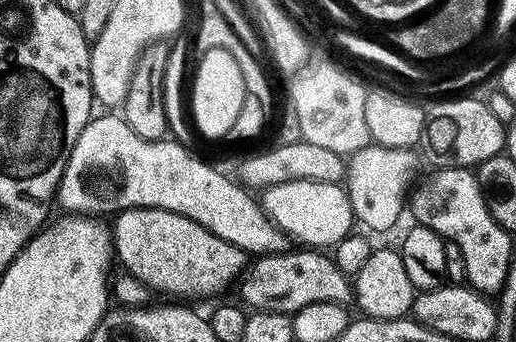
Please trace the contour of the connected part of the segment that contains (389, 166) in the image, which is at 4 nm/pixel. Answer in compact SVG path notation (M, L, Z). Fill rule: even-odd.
M371 143L350 154L346 164L345 190L354 218L377 233L391 230L404 214L410 181L419 163L413 149L383 148Z

